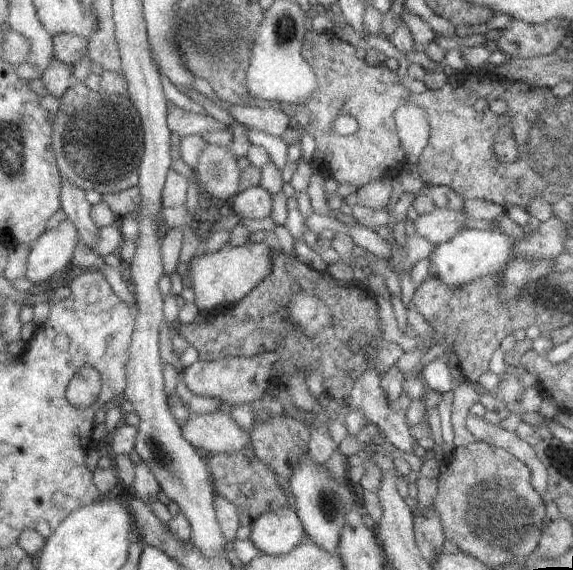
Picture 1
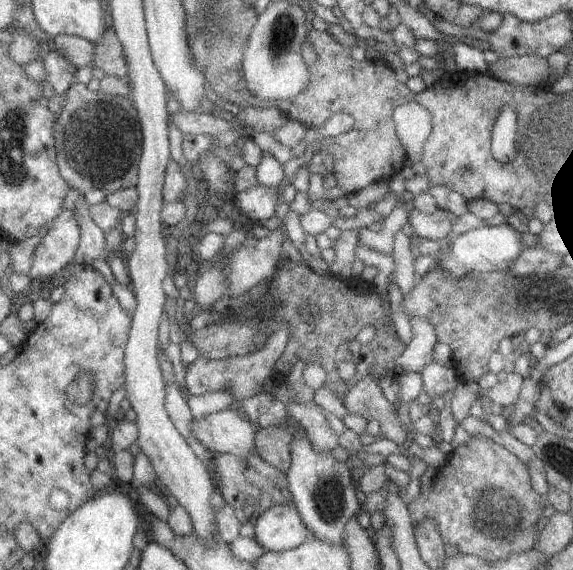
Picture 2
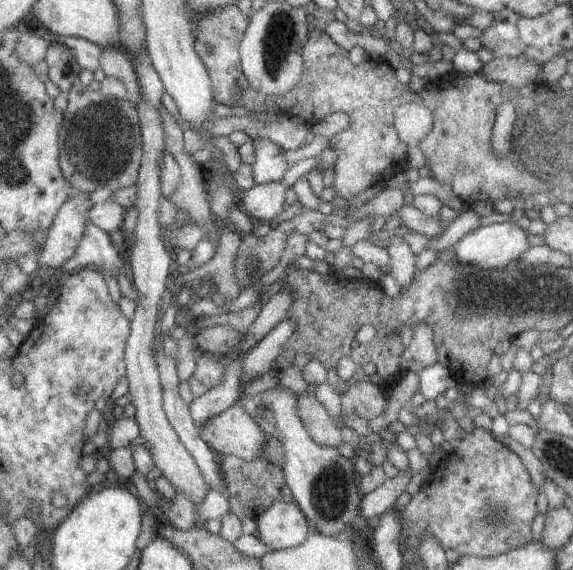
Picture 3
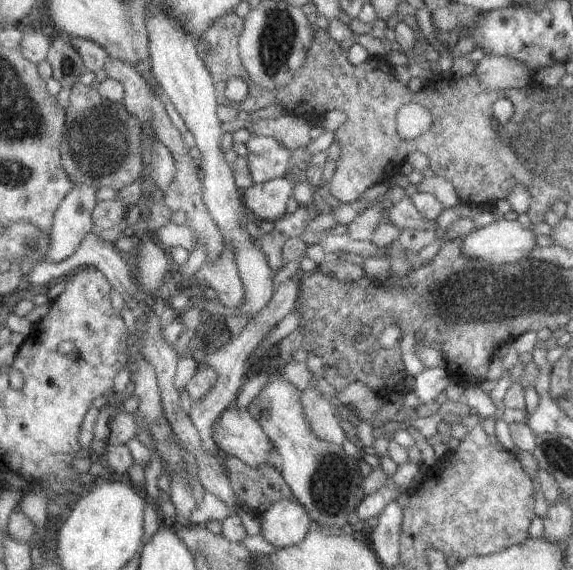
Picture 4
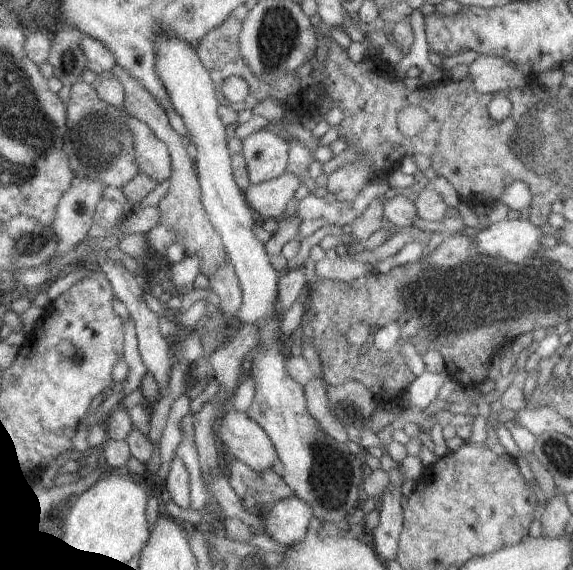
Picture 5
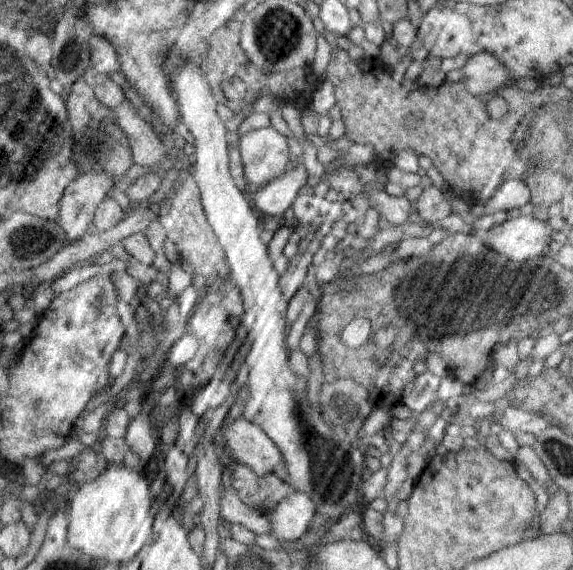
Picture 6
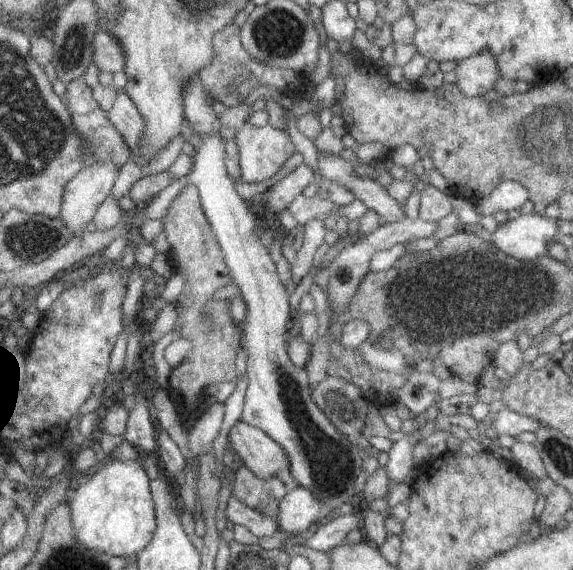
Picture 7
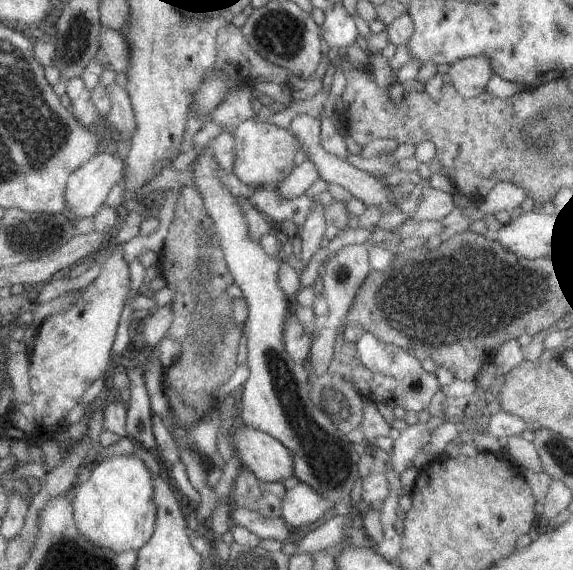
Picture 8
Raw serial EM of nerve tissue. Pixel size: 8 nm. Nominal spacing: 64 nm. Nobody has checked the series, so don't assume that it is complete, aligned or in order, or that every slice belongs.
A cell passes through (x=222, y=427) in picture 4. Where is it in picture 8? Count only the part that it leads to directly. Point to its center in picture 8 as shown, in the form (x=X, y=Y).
(x=266, y=458)

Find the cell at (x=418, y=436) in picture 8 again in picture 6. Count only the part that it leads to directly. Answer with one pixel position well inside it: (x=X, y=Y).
(x=398, y=474)

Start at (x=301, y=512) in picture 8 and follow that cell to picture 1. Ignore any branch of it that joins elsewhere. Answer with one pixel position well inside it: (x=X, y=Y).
(x=279, y=531)

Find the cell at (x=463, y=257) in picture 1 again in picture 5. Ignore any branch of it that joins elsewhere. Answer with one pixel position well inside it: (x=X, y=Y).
(x=512, y=240)

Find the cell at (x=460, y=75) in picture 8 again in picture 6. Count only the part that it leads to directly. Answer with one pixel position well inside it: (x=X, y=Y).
(x=482, y=74)

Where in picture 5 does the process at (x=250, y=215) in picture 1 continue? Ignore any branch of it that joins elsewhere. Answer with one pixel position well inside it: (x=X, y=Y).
(x=270, y=199)

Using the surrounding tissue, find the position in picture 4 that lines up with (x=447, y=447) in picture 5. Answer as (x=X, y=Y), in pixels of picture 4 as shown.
(x=447, y=447)

